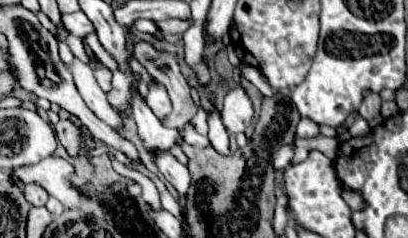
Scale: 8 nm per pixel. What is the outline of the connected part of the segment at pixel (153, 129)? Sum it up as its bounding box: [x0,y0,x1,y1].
[134,97,178,161]

